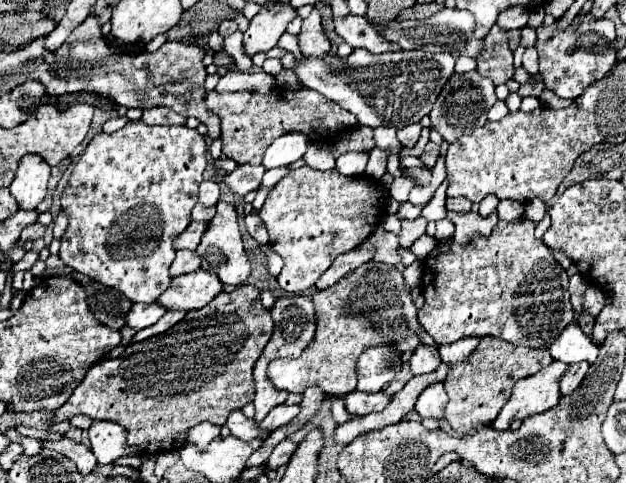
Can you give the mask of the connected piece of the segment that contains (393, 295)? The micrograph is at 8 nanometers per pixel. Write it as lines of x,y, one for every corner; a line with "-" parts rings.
367,262
359,266
357,270
349,272
345,278
341,278
335,286
321,290
311,296
315,310
317,310
317,332
315,342
307,346
307,350
301,354
295,362
271,362
267,370
267,378
275,388
287,390
287,392
303,392
309,386
319,386
331,396
343,396
355,390
357,386
357,374
355,374
355,362
359,354
369,344
393,344
399,352
415,350
419,346
417,330
417,310
411,300
411,288
405,284
403,274
391,266
391,264
379,264
379,262

